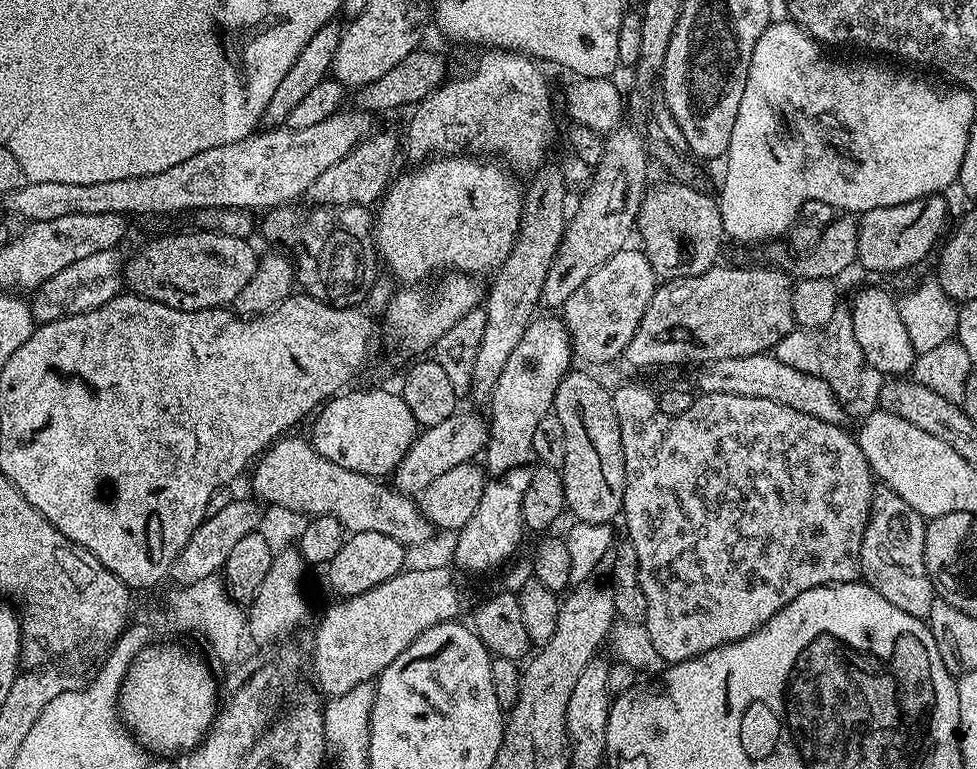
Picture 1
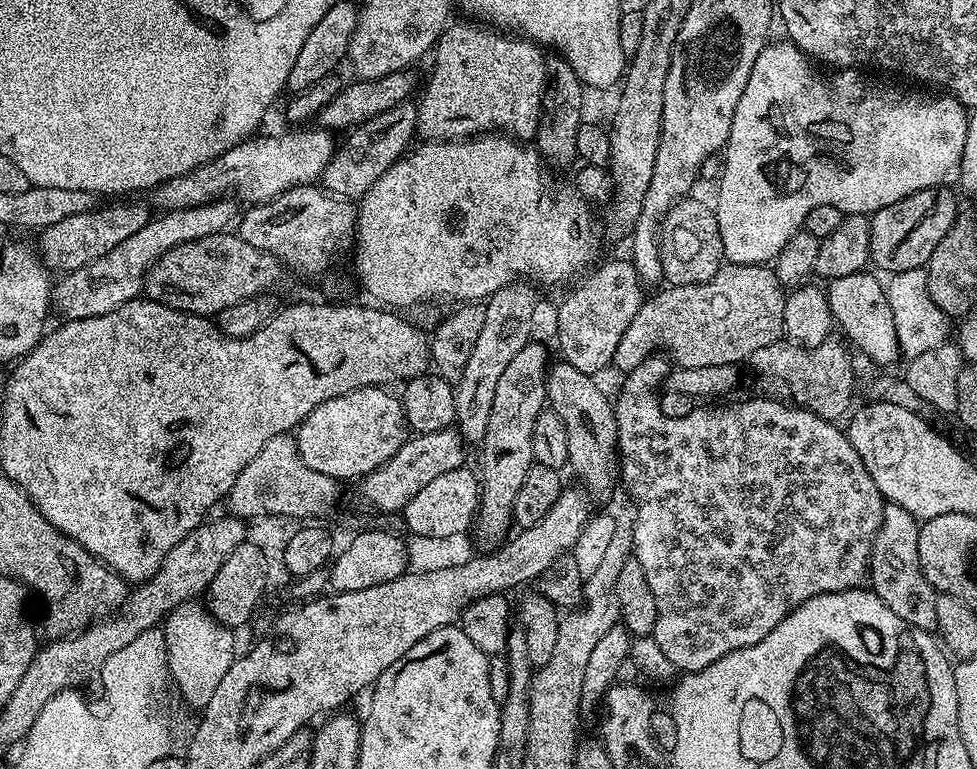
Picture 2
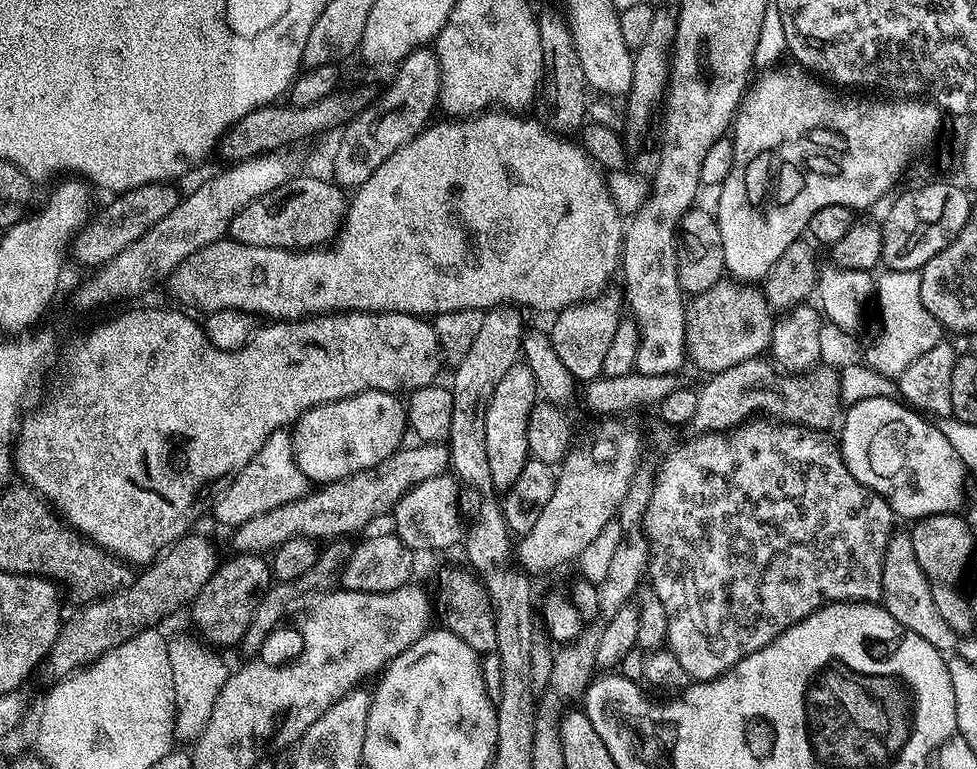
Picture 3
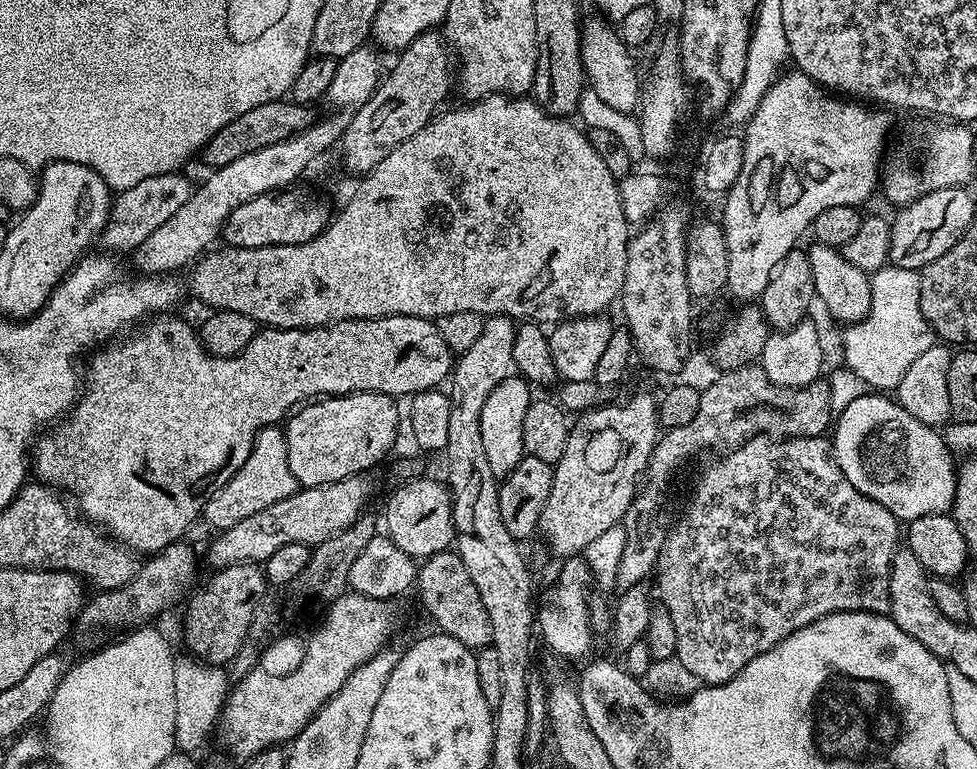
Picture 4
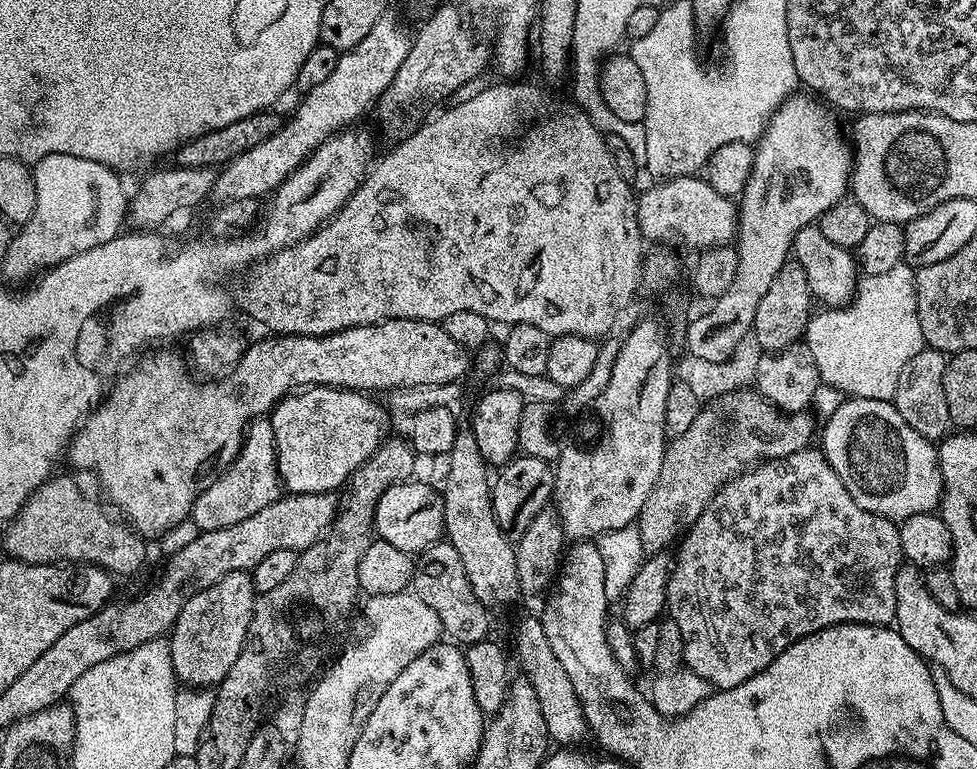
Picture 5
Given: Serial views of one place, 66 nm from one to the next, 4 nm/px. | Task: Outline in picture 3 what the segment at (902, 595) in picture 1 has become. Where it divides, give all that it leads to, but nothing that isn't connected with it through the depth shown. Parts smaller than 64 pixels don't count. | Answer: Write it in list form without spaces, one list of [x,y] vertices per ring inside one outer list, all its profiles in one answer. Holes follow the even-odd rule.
[[[893,531],[886,546],[886,554],[882,562],[882,603],[884,609],[900,623],[904,632],[918,634],[918,638],[926,638],[930,646],[941,650],[947,649],[947,644],[954,640],[954,633],[946,622],[938,615],[932,597],[932,584],[928,575],[918,566],[918,557],[914,555],[914,542],[907,531]]]

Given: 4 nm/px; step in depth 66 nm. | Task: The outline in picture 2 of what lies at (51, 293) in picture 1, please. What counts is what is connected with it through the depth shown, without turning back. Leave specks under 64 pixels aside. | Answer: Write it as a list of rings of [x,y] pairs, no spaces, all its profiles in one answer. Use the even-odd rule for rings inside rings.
[[[217,198],[208,204],[199,204],[189,208],[173,208],[153,215],[126,242],[114,246],[110,254],[90,262],[73,272],[65,272],[55,281],[52,290],[51,307],[64,320],[81,320],[82,318],[98,318],[98,314],[110,314],[118,306],[137,299],[144,291],[144,277],[174,246],[192,242],[198,238],[206,238],[210,234],[218,234],[229,227],[228,224],[237,219],[238,208],[232,198]]]

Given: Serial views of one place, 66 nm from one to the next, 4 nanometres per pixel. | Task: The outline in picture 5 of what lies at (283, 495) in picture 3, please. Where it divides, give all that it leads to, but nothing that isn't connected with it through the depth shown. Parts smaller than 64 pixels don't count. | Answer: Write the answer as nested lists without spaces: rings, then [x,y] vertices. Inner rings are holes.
[[[257,418],[248,425],[244,440],[240,443],[240,452],[232,459],[232,463],[196,495],[190,520],[191,523],[197,524],[200,532],[238,526],[238,522],[250,518],[250,514],[258,514],[262,506],[270,506],[270,502],[279,500],[281,495],[280,471],[276,468],[274,430],[267,419]]]

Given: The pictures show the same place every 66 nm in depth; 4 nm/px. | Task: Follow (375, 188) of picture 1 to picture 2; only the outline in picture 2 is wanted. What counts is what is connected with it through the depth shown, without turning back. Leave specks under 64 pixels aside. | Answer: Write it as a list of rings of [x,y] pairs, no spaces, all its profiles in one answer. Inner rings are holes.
[[[405,102],[370,118],[364,124],[357,124],[345,135],[348,137],[344,144],[342,140],[324,167],[323,187],[329,193],[343,194],[348,198],[365,196],[370,186],[374,186],[374,182],[378,182],[378,178],[382,178],[382,174],[386,174],[386,170],[390,170],[390,166],[394,166],[394,162],[409,151],[412,136],[417,135],[417,113],[415,103]]]

